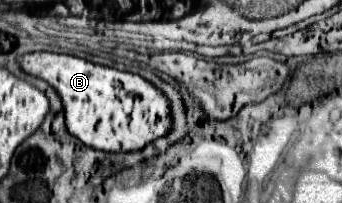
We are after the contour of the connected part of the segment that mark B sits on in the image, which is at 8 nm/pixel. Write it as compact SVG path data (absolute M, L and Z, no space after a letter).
M31 52L17 62L25 74L45 80L61 96L67 130L89 148L135 152L155 138L165 136L171 128L167 98L137 74L53 52Z

